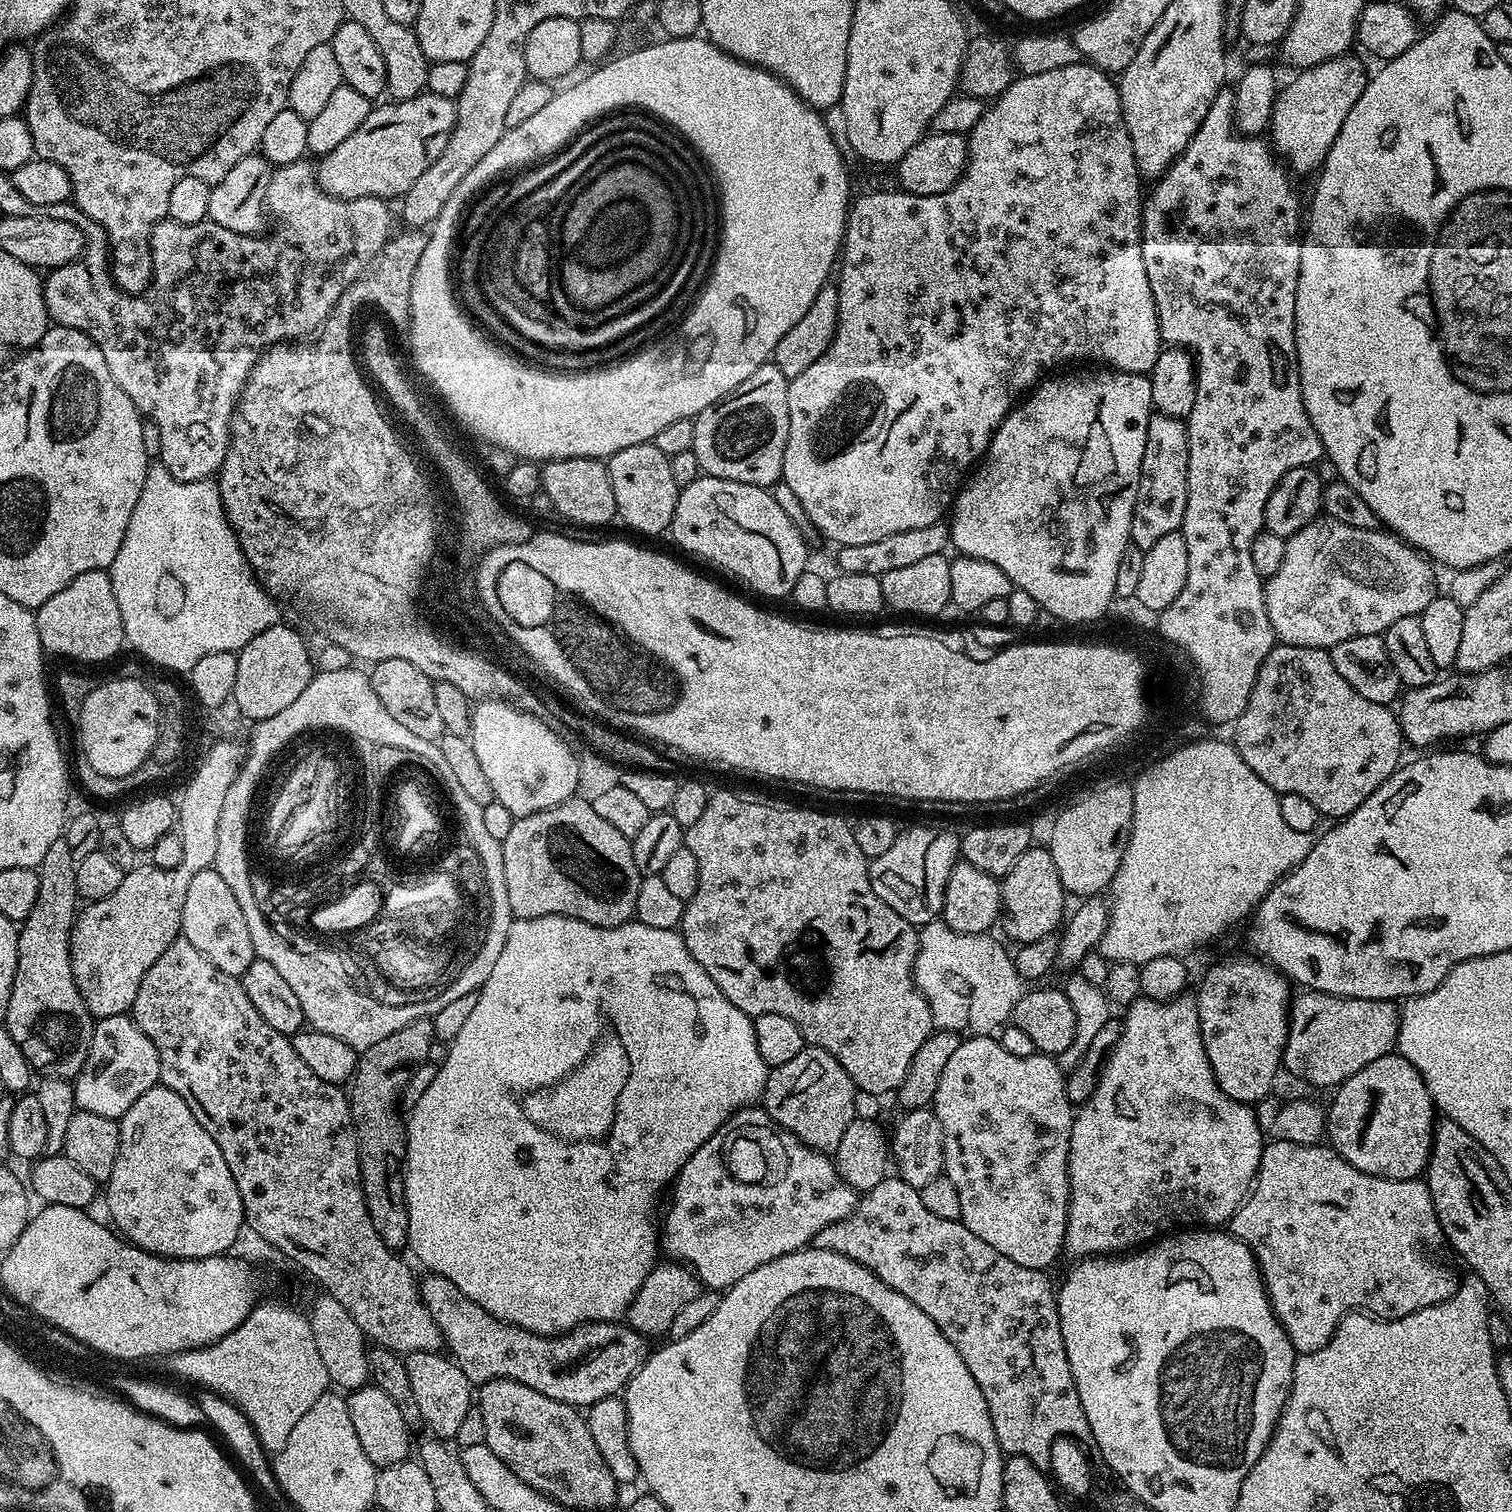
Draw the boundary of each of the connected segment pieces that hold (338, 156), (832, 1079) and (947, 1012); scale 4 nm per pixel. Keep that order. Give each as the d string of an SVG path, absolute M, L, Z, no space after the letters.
M427 90L409 100L392 100L373 107L372 113L330 154L319 157L315 165L316 182L326 194L343 200L378 198L395 201L418 182L425 170L446 150L456 125L456 101Z
M805 1046L790 1062L771 1069L766 1078L762 1107L777 1128L798 1138L807 1148L832 1154L850 1122L857 1117L856 1083L826 1050Z
M937 918L930 924L925 924L919 929L920 945L918 946L918 954L914 962L914 970L912 971L912 979L916 982L916 991L923 994L926 1002L932 1011L932 1023L937 1029L945 1032L955 1032L957 1034L967 1034L968 1036L986 1036L995 1033L1011 1017L1014 1006L1018 1002L1018 998L1022 998L1026 991L1026 981L1020 977L1016 970L1016 961L1007 952L998 941L988 932L979 932L978 934L958 934L954 930L950 930L950 926L944 924L943 919Z

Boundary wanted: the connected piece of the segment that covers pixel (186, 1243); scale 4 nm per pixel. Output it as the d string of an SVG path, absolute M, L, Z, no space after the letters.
M157 1086L146 1090L130 1110L120 1117L120 1141L114 1170L106 1182L108 1212L115 1231L129 1244L174 1260L205 1260L207 1256L222 1256L240 1236L245 1227L244 1207L238 1186L218 1150L218 1142L202 1130L202 1122L190 1114L190 1106L174 1090Z

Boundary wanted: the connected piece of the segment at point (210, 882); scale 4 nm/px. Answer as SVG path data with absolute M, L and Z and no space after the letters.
M215 867L202 870L190 878L190 886L186 889L186 906L182 906L182 922L180 930L183 939L198 950L198 954L206 954L222 974L230 974L237 978L243 978L246 970L250 970L250 962L256 959L254 942L250 942L250 929L246 927L246 918L242 914L242 906L238 906L238 898L230 891L230 886L226 886L226 881L222 879L222 874L216 872Z

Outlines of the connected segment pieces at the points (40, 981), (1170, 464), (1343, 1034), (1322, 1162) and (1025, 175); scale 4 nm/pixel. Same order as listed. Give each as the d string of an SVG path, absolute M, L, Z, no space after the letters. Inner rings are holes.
M63 838L56 840L50 846L50 850L46 850L46 858L42 858L38 871L40 873L38 902L34 902L34 910L30 910L30 914L18 928L18 966L2 1024L8 1029L14 1042L22 1046L22 1054L26 1054L26 1062L30 1062L33 1073L41 1077L57 1076L63 1080L72 1080L86 1062L86 1054L90 1050L92 1041L94 1017L90 1014L88 1004L82 998L72 973L70 938L72 924L78 915L76 865L72 859L70 846Z
M1153 414L1146 426L1146 450L1142 454L1140 485L1132 511L1130 540L1137 548L1149 548L1165 534L1184 527L1188 501L1188 425L1178 416Z
M1304 990L1293 995L1288 1009L1288 1037L1286 1038L1286 1046L1284 1047L1284 1059L1282 1061L1285 1069L1289 1068L1294 1075L1300 1080L1309 1080L1316 1088L1335 1089L1348 1076L1358 1074L1358 1070L1362 1070L1362 1066L1366 1066L1370 1062L1374 1062L1374 1058L1382 1058L1389 1055L1396 1048L1396 1039L1400 1033L1400 1008L1397 1001L1394 1000L1371 1000L1370 998L1350 998L1347 1000L1344 996L1335 996L1334 994L1326 994L1325 992L1314 992Z
M1272 1140L1265 1143L1264 1153L1260 1159L1260 1169L1256 1172L1256 1183L1253 1184L1248 1199L1240 1205L1230 1221L1231 1235L1237 1236L1254 1254L1256 1264L1260 1268L1260 1277L1264 1279L1264 1288L1268 1291L1268 1301L1272 1303L1278 1322L1286 1330L1290 1342L1297 1353L1303 1354L1322 1350L1332 1341L1336 1327L1350 1312L1361 1311L1381 1320L1397 1320L1406 1314L1414 1314L1426 1306L1434 1306L1446 1302L1458 1287L1458 1279L1444 1264L1439 1264L1434 1257L1428 1256L1432 1248L1442 1244L1440 1223L1434 1210L1434 1202L1430 1198L1430 1190L1423 1179L1387 1180L1381 1176L1371 1176L1346 1162L1331 1146L1323 1143L1295 1144L1294 1142Z
M1081 62L1081 63L1078 63L1078 64L1071 64L1071 65L1070 65L1070 66L1061 66L1061 68L1060 68L1060 69L1059 69L1059 70L1046 70L1046 74L1030 74L1030 75L1029 75L1029 76L1022 76L1022 75L1017 75L1017 76L1016 76L1016 77L1015 77L1015 79L1013 79L1013 82L1012 82L1012 84L1011 84L1011 85L1010 85L1010 87L1009 87L1009 88L1008 88L1008 89L1007 89L1007 90L1005 90L1005 91L1004 91L1004 92L1001 92L1001 93L1000 93L1000 95L999 95L999 96L997 96L997 97L995 97L995 100L994 100L994 102L992 102L992 103L989 103L989 104L988 104L988 105L987 105L987 107L985 107L985 109L984 109L984 113L983 113L983 114L982 114L982 118L978 118L978 122L977 122L977 123L976 123L976 124L975 124L975 125L974 125L974 127L973 127L973 128L972 128L972 130L971 130L971 132L969 132L969 133L967 133L967 136L966 136L966 139L967 139L967 142L968 142L968 167L967 167L967 168L965 168L965 170L964 170L964 173L962 173L962 174L961 174L961 176L960 176L960 180L959 180L959 181L957 181L957 183L956 183L956 185L955 185L955 186L954 186L954 187L953 187L953 188L951 188L951 189L950 189L950 190L946 190L946 191L945 191L945 192L943 192L943 193L942 193L942 194L934 194L934 195L933 195L933 196L915 196L915 195L914 195L914 194L910 194L910 193L909 193L909 192L905 192L905 191L903 191L903 190L895 190L895 191L896 191L896 192L868 192L868 193L866 193L866 194L865 194L865 196L860 196L860 197L858 197L858 198L857 198L857 200L856 200L856 197L855 197L855 200L854 200L854 203L853 203L853 204L852 204L852 205L851 205L851 207L849 207L849 209L848 209L848 225L847 225L847 226L845 226L845 228L844 228L844 243L843 243L843 245L842 245L842 263L841 263L841 264L840 264L840 265L839 265L839 268L838 268L838 276L839 276L839 272L840 272L840 284L839 284L839 283L838 283L838 287L837 287L837 288L836 288L836 293L837 293L837 294L838 294L838 298L839 298L839 299L840 299L840 301L839 301L839 302L838 302L838 322L837 322L837 323L836 323L836 333L835 333L835 334L834 334L834 338L833 338L833 339L832 339L832 341L831 341L831 342L830 342L830 346L829 346L829 347L828 347L828 349L827 349L827 350L825 350L825 352L824 352L824 353L823 353L823 354L822 354L822 358L818 358L818 359L817 359L817 360L816 360L816 361L814 361L814 363L812 363L812 365L811 365L811 366L810 366L810 370L806 370L806 371L805 371L805 372L803 372L803 373L802 373L802 374L798 374L798 375L797 375L797 376L794 376L794 377L791 377L791 380L790 380L790 383L789 383L789 386L788 386L788 405L789 405L789 406L790 406L790 434L789 434L789 435L788 435L788 437L787 437L787 438L786 438L786 454L785 454L785 455L784 455L784 475L783 475L783 477L782 477L782 483L783 483L783 484L785 484L785 485L786 485L786 486L790 486L790 490L794 490L794 495L796 495L796 497L798 497L798 502L802 502L802 510L806 510L806 514L807 514L807 515L808 515L808 520L809 520L809 521L810 521L810 522L811 522L811 524L812 524L812 526L813 526L813 529L815 529L815 531L816 531L816 532L817 532L817 533L818 533L818 532L819 532L819 531L820 531L820 532L821 532L821 534L822 534L822 535L824 535L824 536L825 536L825 538L826 538L826 539L828 539L828 540L833 540L833 542L834 542L834 543L836 543L836 546L863 546L863 544L865 544L865 542L879 542L879 540L881 540L881 539L882 539L882 538L886 538L886 537L888 537L888 535L889 535L889 534L899 534L899 533L900 533L900 531L901 531L901 530L918 530L918 529L919 529L919 528L921 528L921 527L922 527L922 526L930 526L930 525L931 525L931 524L938 524L938 523L941 523L941 521L943 521L943 520L944 520L944 519L945 519L945 516L946 516L946 513L947 513L947 512L948 512L948 511L949 511L949 509L951 509L951 507L952 507L952 505L953 505L953 503L954 503L954 501L955 501L955 499L956 499L956 497L957 497L957 495L958 495L958 493L959 493L959 491L960 491L960 489L961 489L961 487L962 487L962 485L963 485L963 484L964 484L964 483L965 483L965 480L966 480L966 477L967 477L967 476L968 476L968 475L969 475L969 473L971 473L971 472L972 472L972 471L973 471L973 469L975 469L975 468L976 468L976 467L977 467L977 465L979 465L979 463L980 463L980 461L981 461L981 460L983 460L983 458L984 458L984 451L985 451L985 450L986 450L986 449L987 449L987 448L988 448L988 447L989 447L989 446L990 446L990 442L991 442L991 441L992 441L992 436L993 436L993 434L994 434L994 433L996 433L996 431L997 431L997 430L998 430L998 426L999 426L999 425L1000 425L1000 423L1002 423L1002 422L1003 422L1003 421L1004 421L1004 420L1005 420L1005 419L1006 419L1006 417L1007 417L1007 416L1008 416L1008 414L1009 414L1009 412L1011 412L1011 411L1012 411L1012 409L1013 409L1013 408L1015 408L1015 407L1016 407L1016 405L1017 405L1017 403L1018 403L1018 401L1019 401L1019 400L1020 400L1020 399L1021 399L1021 397L1023 397L1023 396L1024 396L1024 395L1025 395L1025 394L1027 394L1027 393L1029 393L1029 392L1031 392L1031 391L1032 391L1032 389L1033 389L1033 388L1035 388L1035 387L1036 387L1036 385L1037 385L1037 384L1039 384L1039 383L1040 383L1040 381L1041 381L1041 379L1042 379L1042 377L1043 377L1043 376L1044 376L1044 375L1045 375L1045 373L1047 373L1047 372L1044 372L1044 371L1046 371L1046 370L1047 370L1047 368L1056 368L1056 367L1058 367L1058 366L1059 366L1059 364L1072 364L1072 363L1074 363L1074 362L1075 362L1075 360L1093 360L1093 362L1094 362L1094 363L1096 363L1096 364L1093 364L1093 365L1096 365L1096 366L1107 366L1107 367L1108 367L1108 368L1109 368L1109 369L1112 369L1112 370L1115 370L1115 371L1117 371L1117 372L1138 372L1138 373L1141 373L1141 374L1148 374L1148 373L1151 373L1151 371L1152 371L1152 367L1153 367L1153 366L1154 366L1154 362L1158 362L1158 358L1159 358L1159 357L1160 357L1160 354L1161 354L1161 351L1162 351L1162 341L1161 341L1161 339L1160 339L1160 327L1159 327L1159 326L1158 326L1158 314L1157 314L1157 313L1156 313L1156 307L1155 307L1155 306L1154 306L1154 294L1153 294L1153 293L1152 293L1152 291L1151 291L1151 290L1150 290L1150 278L1146 278L1146 262L1142 262L1142 242L1141 242L1141 241L1140 241L1140 213L1141 213L1141 211L1142 211L1142 191L1141 191L1141 192L1140 192L1140 183L1142 183L1142 177L1141 177L1141 174L1140 174L1140 171L1139 171L1139 170L1138 170L1138 166L1137 166L1137 165L1136 165L1136 159L1135 159L1135 158L1134 158L1134 150L1133 150L1133 149L1132 149L1132 143L1131 143L1131 142L1130 142L1130 134L1129 134L1129 133L1128 133L1128 131L1127 131L1127 130L1126 130L1126 126L1125 126L1125 125L1124 125L1124 115L1123 115L1123 114L1122 114L1122 110L1121 110L1121 109L1120 109L1120 89L1119 89L1119 87L1117 87L1117 85L1116 85L1116 84L1115 84L1115 83L1114 83L1114 80L1113 80L1113 77L1112 77L1112 76L1111 76L1111 75L1109 75L1109 73L1107 73L1107 72L1103 72L1103 71L1102 71L1102 69L1100 69L1100 68L1096 68L1096 67L1095 67L1095 66L1093 66L1093 65L1092 65L1092 64L1090 64L1090 63L1087 63L1087 62Z

